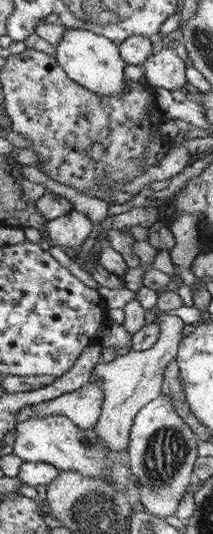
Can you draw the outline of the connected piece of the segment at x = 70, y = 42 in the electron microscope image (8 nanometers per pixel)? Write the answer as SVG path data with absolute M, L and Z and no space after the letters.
M66 28L64 38L55 47L56 60L64 69L68 78L88 88L90 92L98 96L122 96L124 88L128 88L124 76L124 60L119 53L119 45L114 44L105 36L100 36L92 30L80 30L80 28Z

